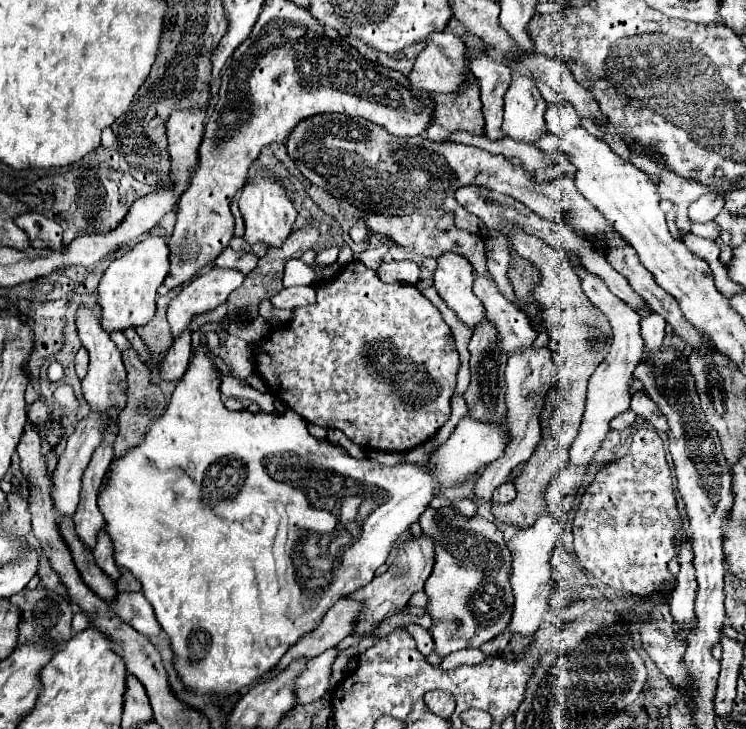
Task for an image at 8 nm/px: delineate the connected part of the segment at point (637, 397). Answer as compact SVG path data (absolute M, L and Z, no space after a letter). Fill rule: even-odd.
M638 391L638 393L632 395L630 409L632 409L634 413L642 415L650 425L660 427L660 431L668 431L668 423L666 423L666 419L664 419L664 415L662 415L660 409L654 405L654 401L652 401L648 395L644 395L642 391Z

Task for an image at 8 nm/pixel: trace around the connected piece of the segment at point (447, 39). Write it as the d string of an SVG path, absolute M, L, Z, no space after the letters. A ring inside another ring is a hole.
M450 31L444 33L432 33L428 39L424 39L426 47L418 53L416 63L412 71L408 73L408 79L414 87L424 91L436 91L436 93L452 93L452 89L458 89L458 85L464 81L464 57L466 57L466 45L460 37L452 35Z

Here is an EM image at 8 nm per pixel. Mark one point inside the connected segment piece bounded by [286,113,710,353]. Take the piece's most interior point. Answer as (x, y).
(356, 161)

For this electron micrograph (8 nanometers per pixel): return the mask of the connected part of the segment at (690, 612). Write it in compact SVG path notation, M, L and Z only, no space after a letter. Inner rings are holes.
M684 535L684 543L678 549L678 561L682 565L676 581L676 589L670 597L670 613L672 613L672 631L674 635L680 635L688 623L694 621L694 593L696 593L696 577L694 577L694 565L692 565L694 553L688 545L688 539Z

